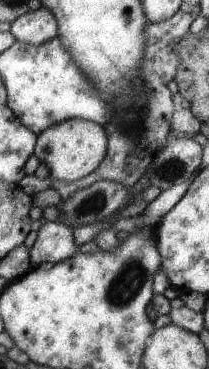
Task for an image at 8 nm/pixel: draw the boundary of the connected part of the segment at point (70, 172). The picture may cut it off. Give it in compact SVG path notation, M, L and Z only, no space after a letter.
M72 119L57 124L39 135L37 158L47 164L57 180L76 182L98 170L108 154L109 136L106 127L97 122Z

